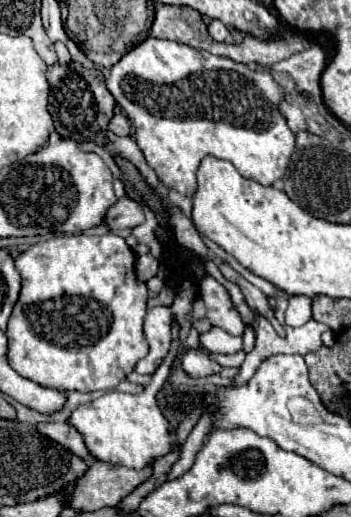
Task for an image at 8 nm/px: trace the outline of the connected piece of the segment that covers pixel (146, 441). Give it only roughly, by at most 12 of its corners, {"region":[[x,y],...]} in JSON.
{"region":[[178,349],[140,394],[106,392],[74,426],[96,460],[144,468],[174,444],[156,404]]}

